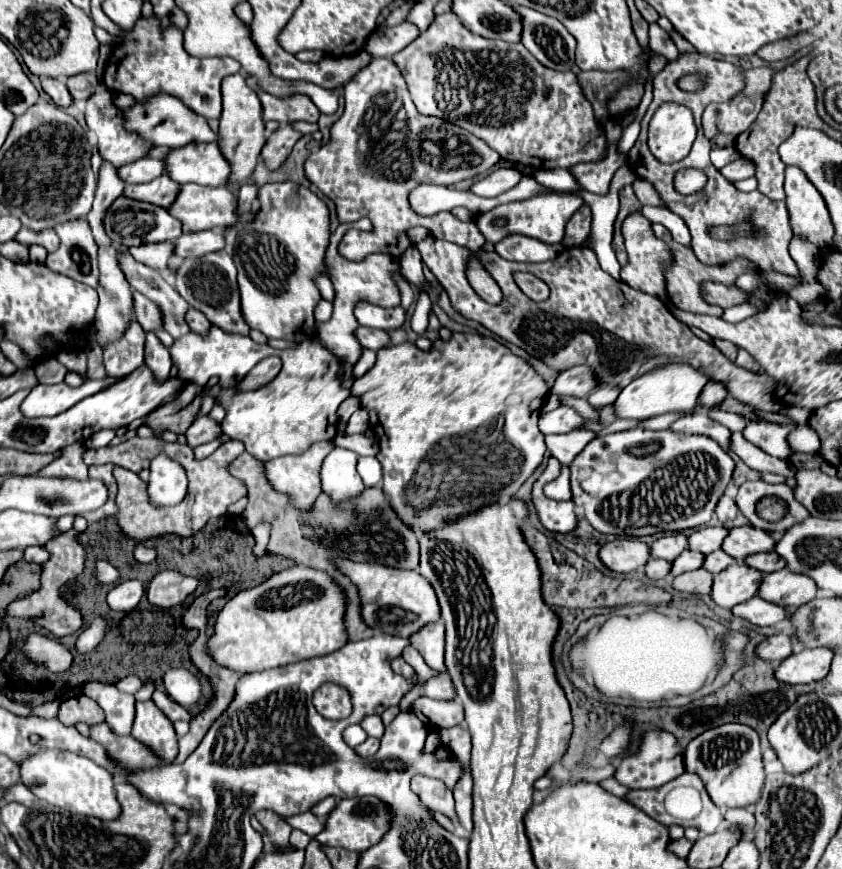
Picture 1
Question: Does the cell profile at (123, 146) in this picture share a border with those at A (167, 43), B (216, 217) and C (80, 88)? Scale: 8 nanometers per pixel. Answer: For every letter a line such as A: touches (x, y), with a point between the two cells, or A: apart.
A: touches (107, 87)
B: apart
C: touches (93, 92)

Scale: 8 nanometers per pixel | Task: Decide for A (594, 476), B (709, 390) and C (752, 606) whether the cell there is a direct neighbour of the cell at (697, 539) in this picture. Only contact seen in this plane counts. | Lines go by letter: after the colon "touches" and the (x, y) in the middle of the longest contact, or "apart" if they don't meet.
A: touches (698, 527)
B: apart
C: apart

